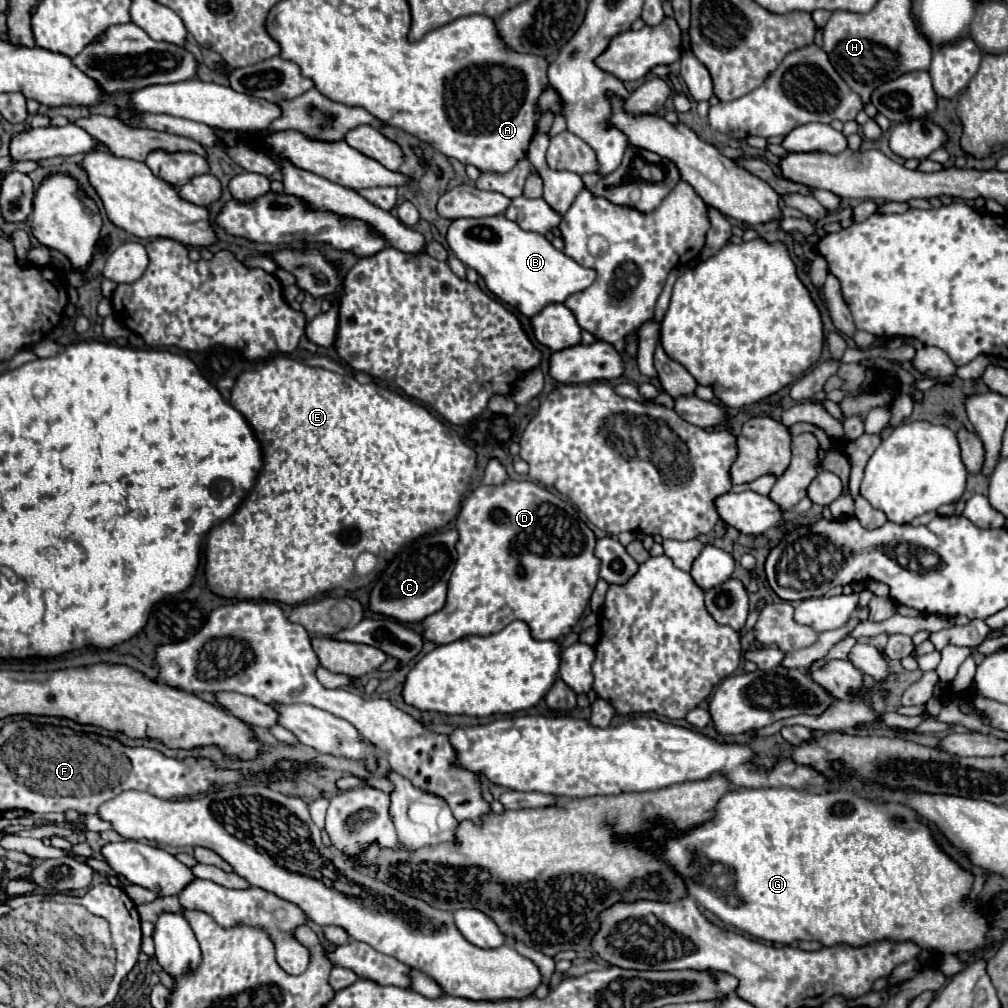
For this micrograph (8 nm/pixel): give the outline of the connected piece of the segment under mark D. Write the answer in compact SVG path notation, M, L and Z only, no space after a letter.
M508 479L508 483L502 483L502 485L480 485L478 489L474 489L470 493L470 497L462 503L462 509L460 509L460 515L456 519L456 531L460 535L458 543L456 543L456 551L458 551L458 559L456 559L456 567L450 575L450 581L448 581L448 597L446 597L446 605L432 613L430 617L426 617L422 621L422 635L424 635L424 641L432 641L436 645L444 645L444 643L452 643L456 639L462 639L466 635L490 635L490 633L498 633L502 631L508 623L520 619L524 621L530 631L532 631L532 637L536 641L556 641L564 635L568 635L582 611L586 609L588 601L590 601L590 595L592 595L592 589L598 581L598 571L600 571L600 559L596 559L594 555L594 543L596 543L596 535L590 531L590 527L580 519L578 511L564 499L560 499L558 495L550 493L548 489L532 483L532 481L514 481L514 479Z

